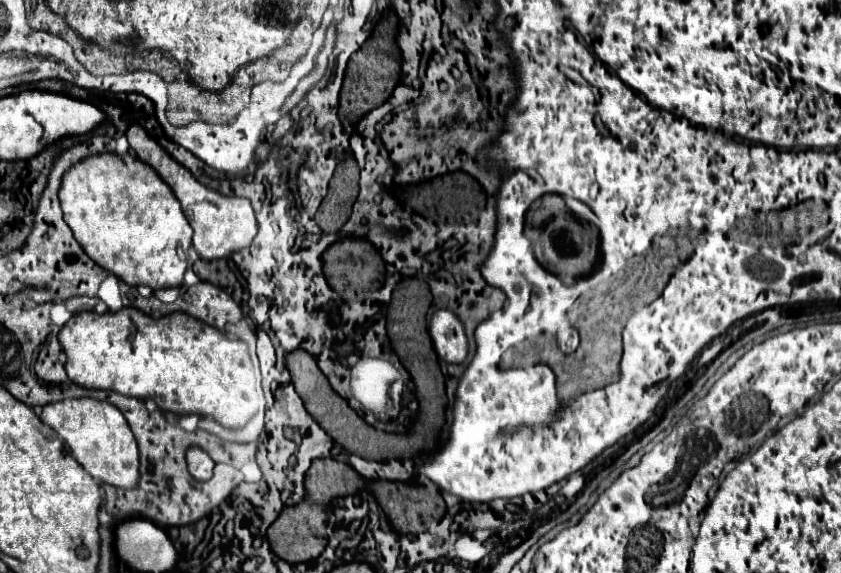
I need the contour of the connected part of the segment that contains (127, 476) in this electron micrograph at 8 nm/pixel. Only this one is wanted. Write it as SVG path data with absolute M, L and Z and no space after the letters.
M70 398L44 406L40 418L58 434L70 456L90 476L118 488L134 488L138 484L138 446L126 418L116 406L94 398Z

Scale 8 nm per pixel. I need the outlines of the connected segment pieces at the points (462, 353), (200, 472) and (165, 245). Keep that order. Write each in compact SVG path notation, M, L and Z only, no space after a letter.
M438 310L430 322L430 336L434 342L436 354L442 360L454 362L454 364L464 362L468 354L468 340L464 334L464 326L454 312Z
M198 446L188 448L186 452L186 462L188 462L188 472L196 478L196 480L210 480L212 478L212 468L214 468L214 460Z
M116 152L88 156L64 172L58 200L64 220L74 232L74 238L98 266L114 272L130 286L146 284L152 290L158 290L182 284L188 266L185 255L191 246L193 230L182 212L180 202L176 202L176 196L172 190L168 190L168 184L156 174L156 170L152 170L152 166L144 166L144 162L140 162L130 152L122 156Z

